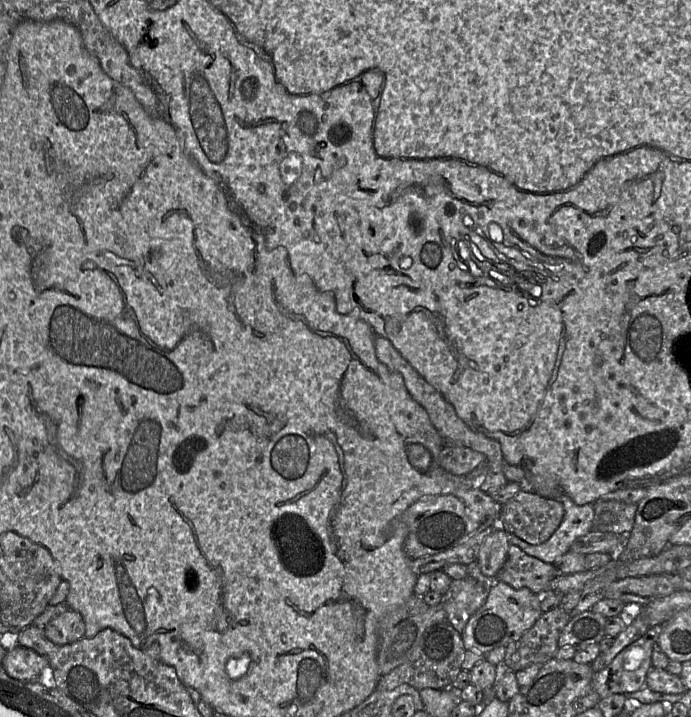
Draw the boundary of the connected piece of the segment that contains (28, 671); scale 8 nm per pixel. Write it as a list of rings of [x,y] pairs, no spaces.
[[[13,645],[7,650],[2,661],[6,672],[21,681],[37,681],[41,673],[49,667],[49,660],[31,648]]]

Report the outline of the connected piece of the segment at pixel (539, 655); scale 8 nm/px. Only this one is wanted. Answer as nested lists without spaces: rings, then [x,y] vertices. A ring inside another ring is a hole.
[[[560,607],[543,612],[520,638],[506,646],[504,665],[514,672],[555,658],[560,634],[571,615]]]

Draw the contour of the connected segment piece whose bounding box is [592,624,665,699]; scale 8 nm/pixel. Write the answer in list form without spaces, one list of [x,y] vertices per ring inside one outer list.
[[[665,624],[651,626],[641,638],[622,650],[608,666],[594,673],[592,686],[601,699],[611,694],[630,694],[646,686],[646,676],[652,668],[653,647],[658,643],[664,626]]]

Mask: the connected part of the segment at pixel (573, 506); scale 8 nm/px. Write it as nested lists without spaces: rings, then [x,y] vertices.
[[[568,495],[556,498],[564,506],[563,520],[545,543],[531,545],[514,534],[508,533],[509,543],[518,546],[526,554],[546,563],[554,563],[556,559],[569,552],[573,542],[593,530],[594,504],[576,504]]]

